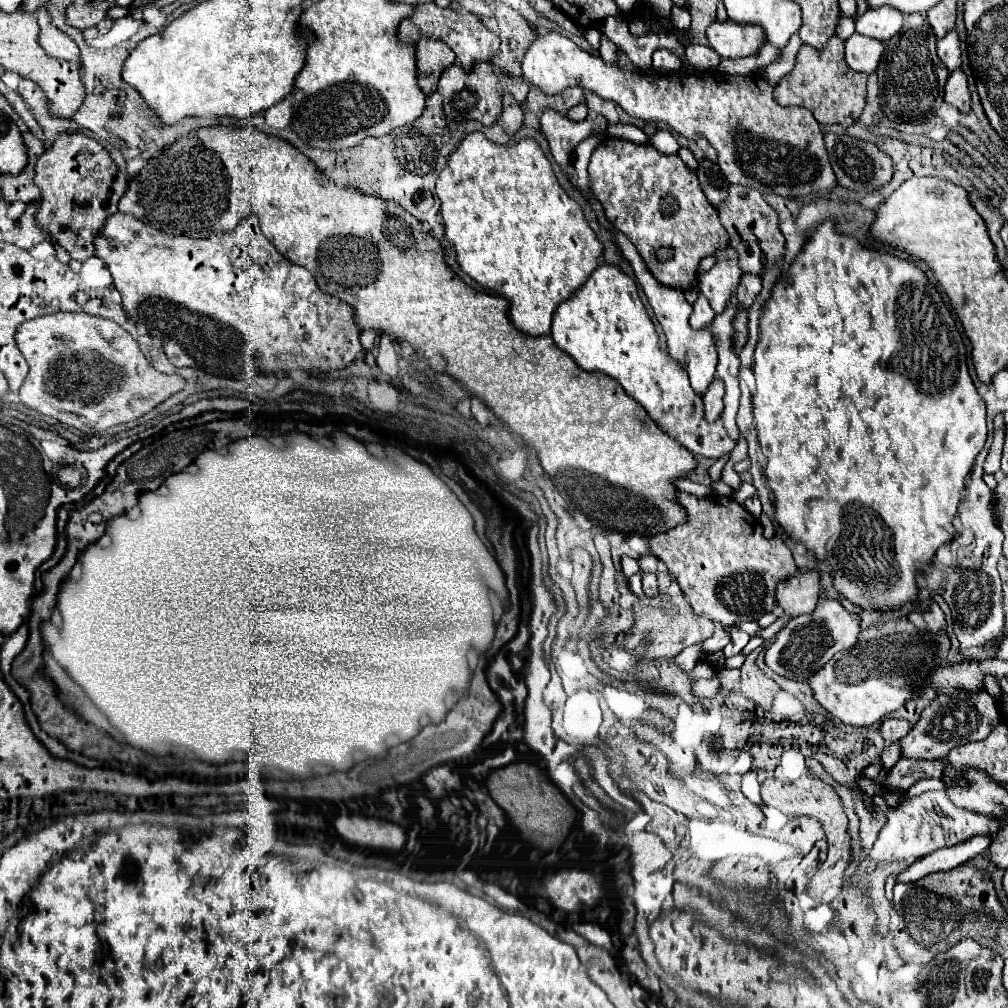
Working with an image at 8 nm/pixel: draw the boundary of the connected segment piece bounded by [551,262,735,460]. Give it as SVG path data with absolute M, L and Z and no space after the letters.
M601 262L579 292L557 308L551 328L555 344L571 354L583 370L599 370L615 378L685 448L715 460L733 452L735 440L727 436L721 416L713 424L707 422L703 398L693 392L685 368L661 350L655 324L639 298L637 284L617 264Z

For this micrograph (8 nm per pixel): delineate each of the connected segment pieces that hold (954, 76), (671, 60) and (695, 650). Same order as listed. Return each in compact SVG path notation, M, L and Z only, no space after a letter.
M955 68L949 74L947 86L945 86L945 100L949 104L953 104L955 108L959 108L961 112L967 112L971 108L971 100L969 100L969 88L967 88L967 76L961 68Z
M669 50L653 52L653 70L657 72L675 72L681 68L681 60Z
M695 644L695 646L685 648L685 650L675 658L675 662L681 666L681 670L691 672L691 670L695 668L695 664L699 662L701 656L703 656L703 652L701 652L701 644Z

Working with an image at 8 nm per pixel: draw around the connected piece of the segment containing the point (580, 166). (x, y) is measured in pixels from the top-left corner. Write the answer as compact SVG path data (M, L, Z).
M589 136L585 140L579 142L579 146L575 148L575 170L577 170L577 188L583 192L583 196L591 196L589 192L589 178L587 178L587 164L589 164L589 158L595 150L595 146L601 142L603 138L599 136Z

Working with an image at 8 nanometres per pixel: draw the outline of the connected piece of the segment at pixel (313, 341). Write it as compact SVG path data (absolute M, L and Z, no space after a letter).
M117 212L117 214L107 218L107 222L103 226L103 234L105 236L95 236L95 256L105 260L107 268L113 276L113 284L123 296L123 308L127 310L127 314L135 322L139 322L139 326L143 330L147 330L147 334L151 334L153 338L159 338L163 342L163 350L165 350L165 354L167 354L167 358L171 360L173 366L191 366L191 368L205 370L209 374L241 380L241 378L245 378L247 370L257 372L257 374L275 374L275 372L283 374L285 370L333 372L333 370L341 370L343 366L353 362L357 352L361 352L359 326L355 324L351 304L343 304L343 300L339 300L335 296L327 296L325 292L321 292L319 286L315 284L315 278L311 276L311 272L307 268L295 266L283 254L279 254L277 248L263 236L263 232L257 224L257 216L253 216L253 214L247 216L231 232L225 232L225 234L221 232L221 234L207 236L207 238L189 238L189 236L169 236L167 232L159 232L159 230L135 220L133 216Z

